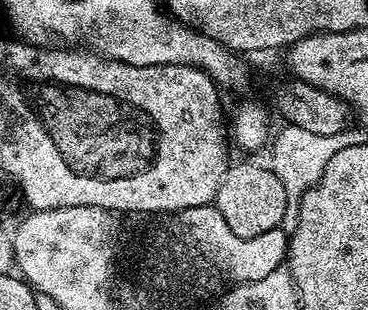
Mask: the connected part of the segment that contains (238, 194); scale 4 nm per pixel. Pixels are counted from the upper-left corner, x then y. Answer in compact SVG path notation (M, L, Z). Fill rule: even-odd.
M234 161L225 171L223 180L219 184L219 192L215 199L219 212L223 212L223 220L240 238L254 238L263 236L263 232L271 232L282 225L285 213L290 213L291 203L287 196L287 188L275 172L268 165L257 162Z

